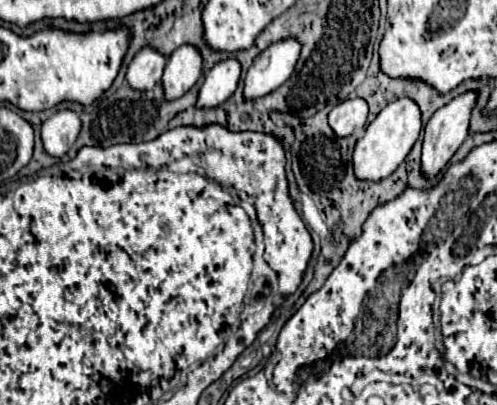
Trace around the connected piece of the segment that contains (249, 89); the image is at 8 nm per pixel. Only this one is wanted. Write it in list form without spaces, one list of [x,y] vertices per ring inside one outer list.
[[[292,39],[274,43],[262,51],[246,73],[244,99],[254,101],[278,89],[292,75],[298,55],[300,45]]]

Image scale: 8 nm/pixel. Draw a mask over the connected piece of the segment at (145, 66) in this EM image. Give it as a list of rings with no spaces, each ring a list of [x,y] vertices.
[[[144,47],[128,65],[128,73],[126,73],[126,81],[130,87],[134,87],[134,91],[150,91],[150,87],[154,87],[164,71],[166,59],[154,51],[152,47]]]

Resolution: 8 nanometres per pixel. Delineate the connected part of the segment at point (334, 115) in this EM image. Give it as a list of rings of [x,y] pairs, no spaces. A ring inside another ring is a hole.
[[[348,99],[336,105],[328,115],[328,125],[338,137],[350,137],[356,129],[366,125],[368,105],[364,99]]]

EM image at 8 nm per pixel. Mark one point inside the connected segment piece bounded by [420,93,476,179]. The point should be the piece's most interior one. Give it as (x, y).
(448, 127)

